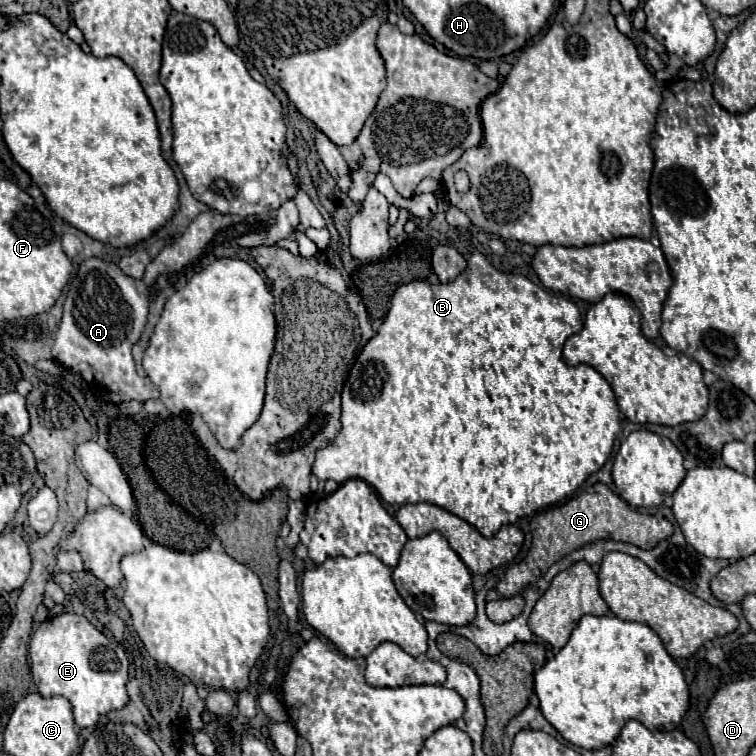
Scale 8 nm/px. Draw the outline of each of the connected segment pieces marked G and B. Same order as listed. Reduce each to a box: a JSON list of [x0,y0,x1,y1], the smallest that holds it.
[[498,483,674,597],[312,251,621,539]]

